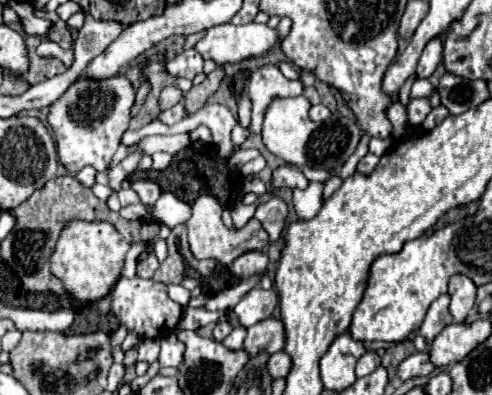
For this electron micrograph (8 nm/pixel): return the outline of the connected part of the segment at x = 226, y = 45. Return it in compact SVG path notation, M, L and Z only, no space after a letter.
M220 24L206 30L206 36L196 44L204 60L214 60L218 66L238 64L248 58L266 56L280 44L278 30L266 24Z

